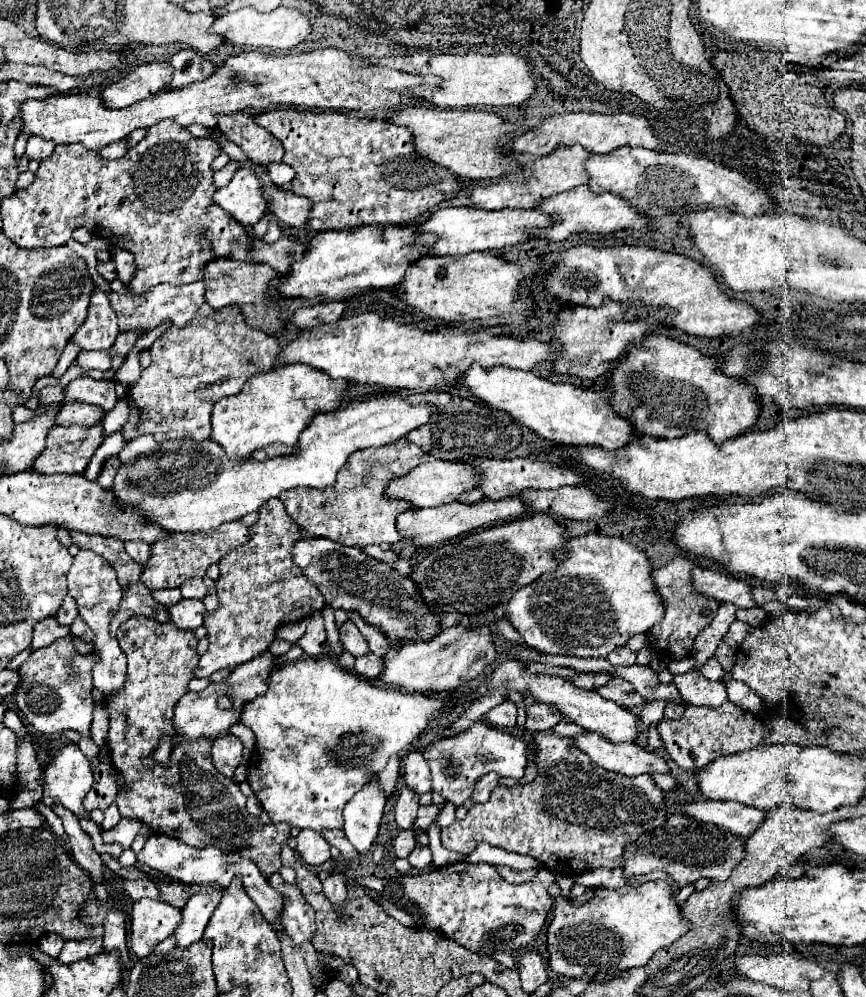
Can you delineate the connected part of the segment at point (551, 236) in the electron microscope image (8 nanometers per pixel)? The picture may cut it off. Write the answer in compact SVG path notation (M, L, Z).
M576 186L572 190L544 198L538 202L536 210L540 210L552 218L550 228L532 230L536 238L546 238L546 240L566 240L568 236L578 234L578 232L614 232L614 230L624 230L624 228L644 230L648 226L644 216L638 214L626 200L616 198L614 194L594 196L586 186Z

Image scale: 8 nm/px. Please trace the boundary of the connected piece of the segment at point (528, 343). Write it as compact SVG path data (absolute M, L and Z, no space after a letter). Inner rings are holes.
M364 312L352 318L342 318L336 324L326 324L324 328L312 328L306 332L300 332L292 342L288 342L280 354L278 364L306 364L312 366L328 376L336 376L336 380L346 380L348 384L370 384L380 386L384 390L406 390L406 392L426 392L432 386L440 384L452 384L470 364L478 362L482 368L494 368L494 366L508 366L518 370L532 370L538 364L548 364L556 358L556 348L550 344L544 344L540 340L520 340L520 338L508 338L508 336L494 336L488 332L476 332L476 334L440 334L440 332L424 332L414 326L398 324L380 318L374 312Z

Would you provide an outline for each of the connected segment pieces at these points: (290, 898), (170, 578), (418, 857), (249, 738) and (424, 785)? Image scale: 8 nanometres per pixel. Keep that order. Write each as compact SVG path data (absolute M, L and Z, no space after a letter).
M278 874L270 878L272 888L284 896L284 908L280 912L280 924L294 944L310 942L316 936L316 916L312 906L304 900L302 892L294 884L286 884Z
M232 522L232 524L222 524L220 528L212 530L212 532L180 532L180 534L172 534L172 538L162 540L152 544L152 556L148 560L148 564L142 568L142 576L140 580L144 582L146 588L150 590L158 590L158 588L176 588L180 586L184 580L194 578L194 576L204 576L204 570L210 564L218 564L220 558L244 544L248 538L248 526L242 526L240 522Z
M416 846L406 860L408 860L414 868L420 870L420 868L424 868L424 866L428 866L428 864L432 862L432 852L430 852L428 846Z
M236 723L230 727L229 732L238 737L246 749L255 749L255 735L250 728L243 724Z
M416 750L412 752L406 752L404 756L404 780L406 780L406 786L416 792L418 796L426 794L432 790L432 780L430 780L430 768L424 760L424 756Z

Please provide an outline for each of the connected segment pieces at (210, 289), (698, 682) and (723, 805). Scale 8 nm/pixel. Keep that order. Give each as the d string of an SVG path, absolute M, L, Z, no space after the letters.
M229 257L219 258L210 262L204 270L206 304L212 306L212 310L222 310L226 306L238 306L248 324L268 330L270 334L276 336L284 326L284 322L278 318L276 308L274 308L276 292L272 298L272 288L276 288L276 276L278 274L272 268L258 264L258 262L236 261Z
M686 672L674 676L674 684L682 698L694 706L720 708L728 700L726 686L722 682L712 682L704 678L700 672Z
M700 800L700 802L686 802L678 804L674 812L694 818L698 822L714 824L738 836L750 836L766 818L766 812L744 808L744 804L724 802L724 800Z

